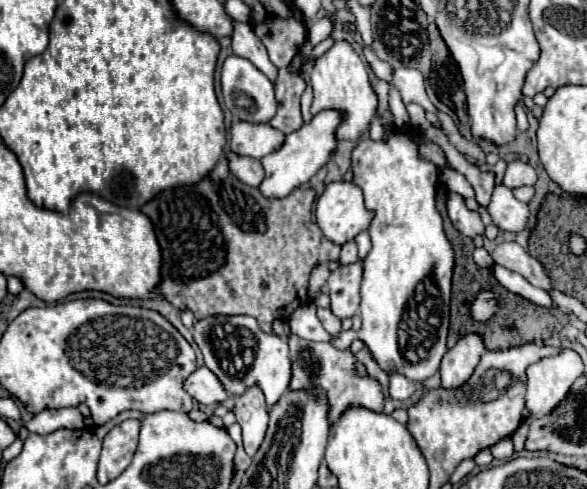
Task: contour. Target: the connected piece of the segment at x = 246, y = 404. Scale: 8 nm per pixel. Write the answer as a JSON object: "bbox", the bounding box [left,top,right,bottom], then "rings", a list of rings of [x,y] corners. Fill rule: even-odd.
{"bbox":[234,386,268,456],"rings":[[[252,386],[242,396],[236,396],[234,402],[236,420],[242,426],[244,450],[246,454],[254,456],[268,428],[268,406],[264,402],[264,394],[258,386]]]}

